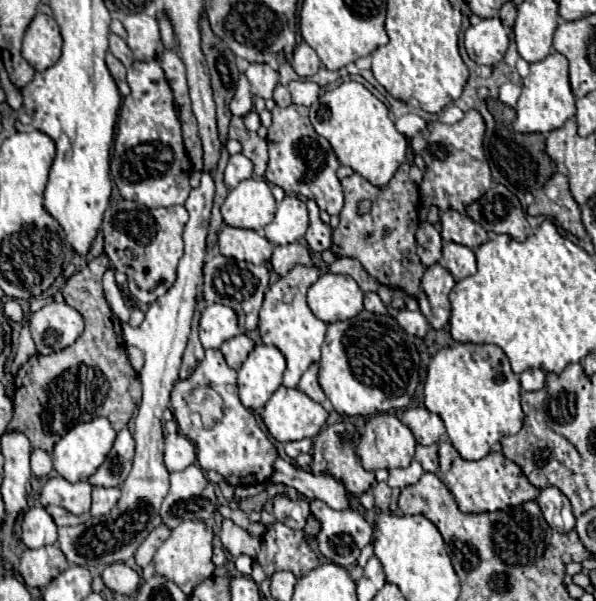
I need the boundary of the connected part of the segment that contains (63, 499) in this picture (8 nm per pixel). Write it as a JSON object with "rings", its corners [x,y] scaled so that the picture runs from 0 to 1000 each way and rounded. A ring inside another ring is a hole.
{"rings":[[[91,792],[91,795],[81,795],[81,802],[74,805],[67,835],[74,842],[81,842],[81,839],[104,842],[114,852],[134,859],[134,855],[151,852],[151,839],[154,839],[151,819],[154,819],[151,802],[121,805],[114,799],[107,799],[104,792]]]}

